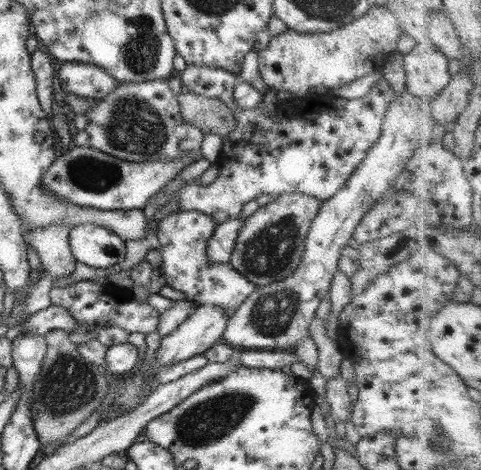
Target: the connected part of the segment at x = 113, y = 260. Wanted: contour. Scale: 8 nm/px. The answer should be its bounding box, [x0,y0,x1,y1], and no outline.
[67,222,126,269]

